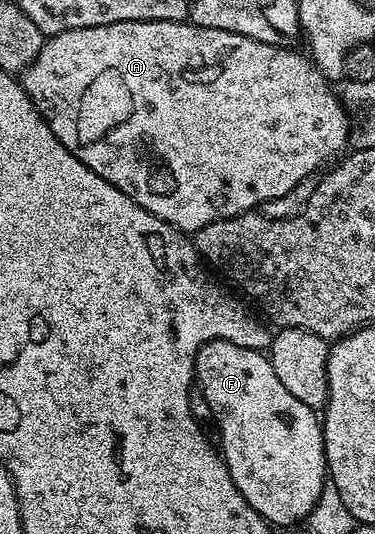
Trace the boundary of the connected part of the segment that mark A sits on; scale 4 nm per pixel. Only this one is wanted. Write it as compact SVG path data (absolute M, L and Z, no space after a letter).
M179 20L114 22L106 26L66 30L56 36L48 36L41 52L23 71L22 83L40 117L48 123L50 130L54 130L54 138L62 142L62 146L70 150L70 154L78 158L81 164L86 165L89 172L110 182L120 191L121 196L127 196L131 203L142 206L145 212L154 214L157 220L165 220L171 228L178 228L185 234L194 234L202 226L210 226L210 222L241 216L244 212L259 209L261 204L274 198L282 198L282 194L290 194L290 190L294 190L298 182L308 176L316 176L325 165L335 161L349 147L349 113L345 105L334 91L333 85L320 73L311 59L303 51L300 53L295 52L296 50L292 46L258 42L230 30L204 28L200 24Z

